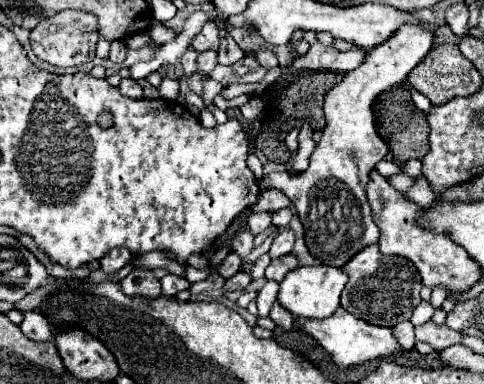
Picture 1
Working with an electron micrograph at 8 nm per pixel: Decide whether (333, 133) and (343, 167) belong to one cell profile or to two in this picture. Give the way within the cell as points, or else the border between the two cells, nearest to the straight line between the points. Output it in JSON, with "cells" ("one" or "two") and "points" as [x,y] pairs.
{"cells":"one","points":[[345,152],[337,164]]}

